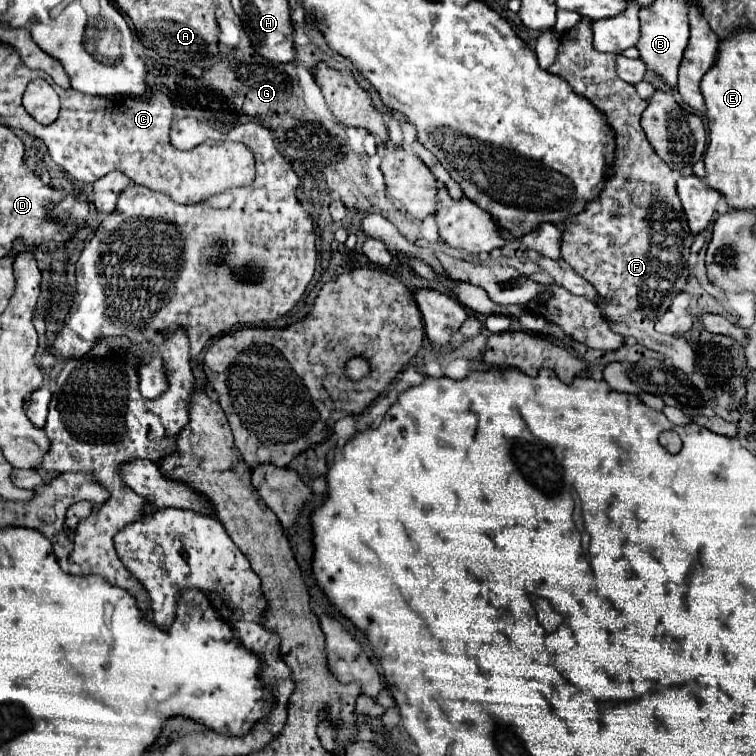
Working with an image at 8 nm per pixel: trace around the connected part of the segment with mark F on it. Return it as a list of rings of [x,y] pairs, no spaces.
[[[582,17],[576,27],[560,37],[558,57],[548,71],[566,79],[574,93],[592,101],[608,117],[616,131],[616,161],[600,197],[590,201],[580,215],[566,221],[562,259],[596,287],[604,299],[600,311],[612,331],[632,335],[640,345],[662,353],[676,369],[692,375],[696,371],[692,345],[684,337],[656,333],[654,325],[688,279],[688,257],[694,239],[676,195],[676,177],[656,155],[640,127],[646,101],[616,75],[616,55],[594,49],[591,21]]]

